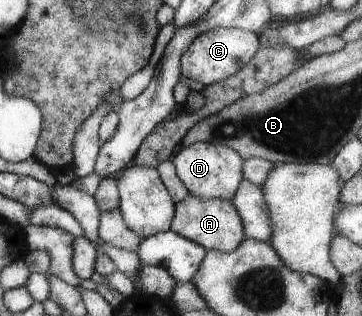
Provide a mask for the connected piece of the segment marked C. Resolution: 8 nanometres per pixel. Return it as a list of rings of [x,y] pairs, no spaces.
[[[213,28],[204,31],[194,37],[180,55],[180,75],[205,86],[221,81],[245,65],[259,46],[257,35],[241,28]]]

